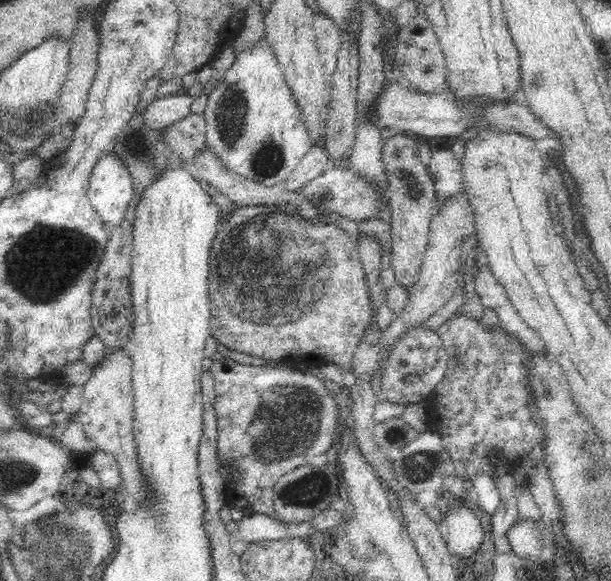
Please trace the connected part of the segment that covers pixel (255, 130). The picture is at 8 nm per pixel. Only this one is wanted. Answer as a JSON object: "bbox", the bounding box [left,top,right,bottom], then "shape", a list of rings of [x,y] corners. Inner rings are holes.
{"bbox":[204,40,311,186],"shape":[[[267,40],[258,46],[242,51],[233,62],[231,68],[215,75],[216,86],[209,95],[204,115],[206,120],[207,146],[217,154],[217,158],[237,176],[251,179],[267,186],[285,185],[289,175],[297,168],[303,156],[309,151],[311,140],[309,130],[305,126],[303,110],[295,102],[293,93],[285,81],[275,51]]]}

